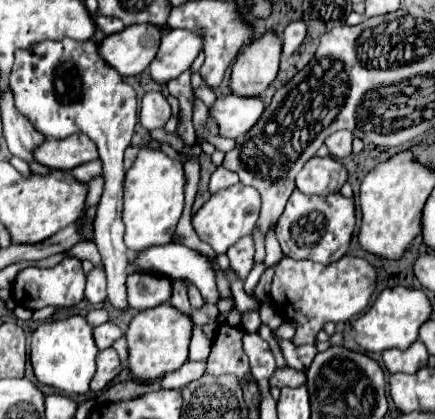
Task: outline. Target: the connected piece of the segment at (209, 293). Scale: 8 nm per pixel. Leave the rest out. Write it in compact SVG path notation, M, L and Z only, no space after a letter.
M171 242L165 246L147 248L135 256L135 266L143 272L163 274L173 280L185 278L201 290L205 302L215 304L219 300L211 262L183 244Z

